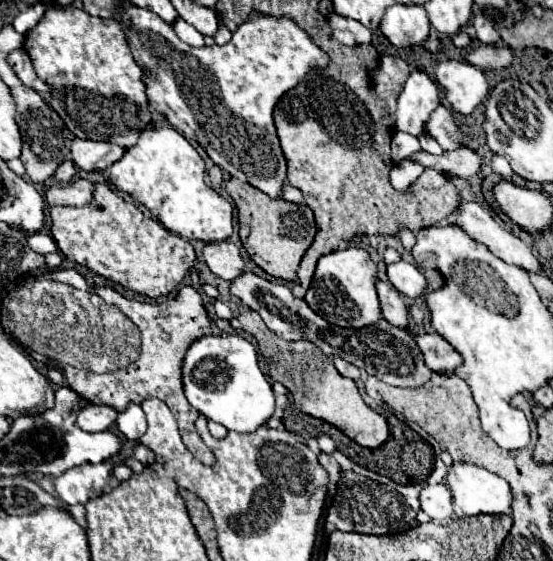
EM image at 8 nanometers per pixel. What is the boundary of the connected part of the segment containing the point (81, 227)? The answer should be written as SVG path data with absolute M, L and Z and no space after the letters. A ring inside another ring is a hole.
M97 183L93 201L85 207L51 207L51 235L59 251L135 293L159 297L173 291L195 265L195 249L187 239L167 231L157 219L143 215L133 201L115 195L107 185Z

